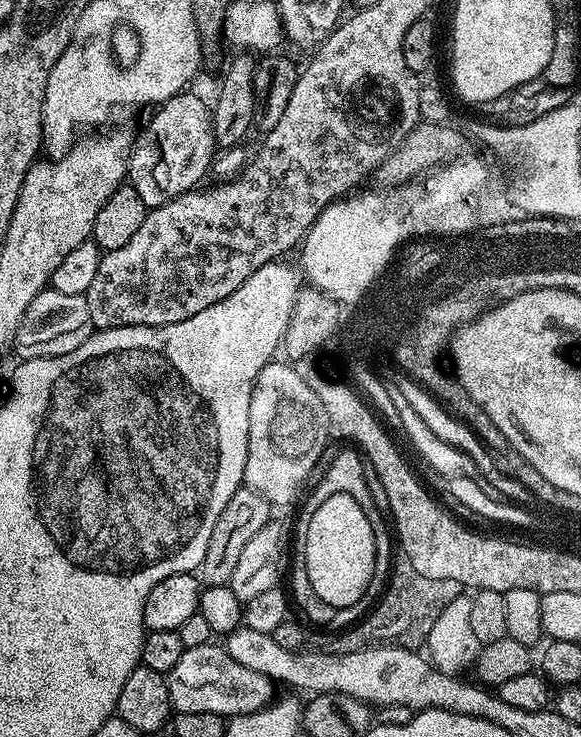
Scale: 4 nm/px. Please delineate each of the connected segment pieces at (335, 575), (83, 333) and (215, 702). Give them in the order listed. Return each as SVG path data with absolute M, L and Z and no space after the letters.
M332 494L326 502L319 506L310 518L309 529L302 535L302 551L306 562L306 574L310 578L310 586L314 586L314 594L322 598L322 602L330 602L337 610L352 608L366 594L368 583L374 574L374 533L370 530L370 522L366 522L366 514L350 494Z
M47 288L39 292L27 307L22 324L16 331L13 349L20 360L66 354L77 349L93 331L87 295L64 294L62 291Z
M216 642L185 648L174 670L167 672L166 679L170 702L176 712L218 714L225 718L249 716L268 707L274 699L274 681L269 676L234 662L226 649Z

